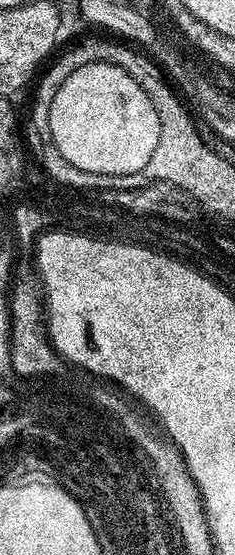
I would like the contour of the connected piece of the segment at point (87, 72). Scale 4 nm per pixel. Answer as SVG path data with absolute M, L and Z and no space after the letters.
M117 62L76 68L52 96L50 127L52 140L68 164L100 174L143 169L149 150L155 150L160 140L160 120L148 92Z

